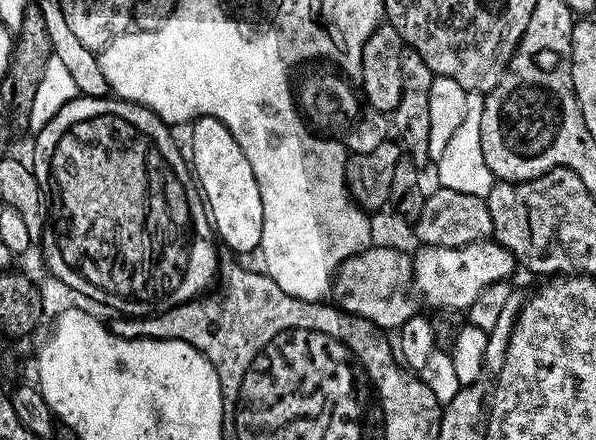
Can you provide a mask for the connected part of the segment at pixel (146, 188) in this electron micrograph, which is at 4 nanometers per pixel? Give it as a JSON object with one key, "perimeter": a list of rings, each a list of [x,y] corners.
{"perimeter":[[[74,96],[55,111],[53,119],[35,134],[37,143],[33,146],[31,169],[37,178],[42,195],[47,199],[45,227],[41,229],[39,239],[44,269],[49,271],[53,267],[53,254],[60,255],[68,274],[81,278],[81,282],[86,282],[88,286],[101,291],[101,294],[104,294],[104,305],[117,306],[116,313],[121,316],[161,314],[164,310],[181,306],[184,302],[191,302],[194,298],[204,295],[210,289],[208,286],[212,282],[214,285],[219,274],[219,257],[217,258],[219,246],[215,241],[215,231],[204,197],[195,181],[195,175],[186,155],[183,150],[181,155],[181,150],[169,130],[172,130],[170,123],[135,102],[127,102],[116,96],[103,98]]]}

